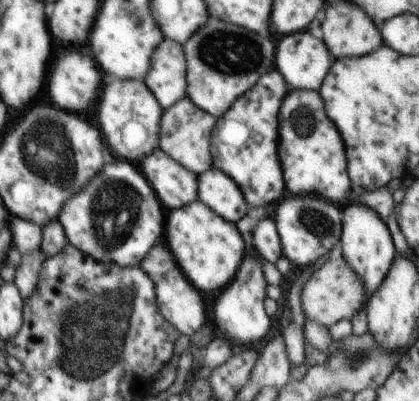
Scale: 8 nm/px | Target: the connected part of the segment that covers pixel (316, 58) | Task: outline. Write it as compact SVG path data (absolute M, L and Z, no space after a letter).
M308 29L300 32L294 32L290 36L284 36L278 44L275 56L275 70L284 76L284 80L288 84L289 89L302 89L319 91L324 78L330 68L334 58L330 54L330 50L326 48L322 38L316 38Z

